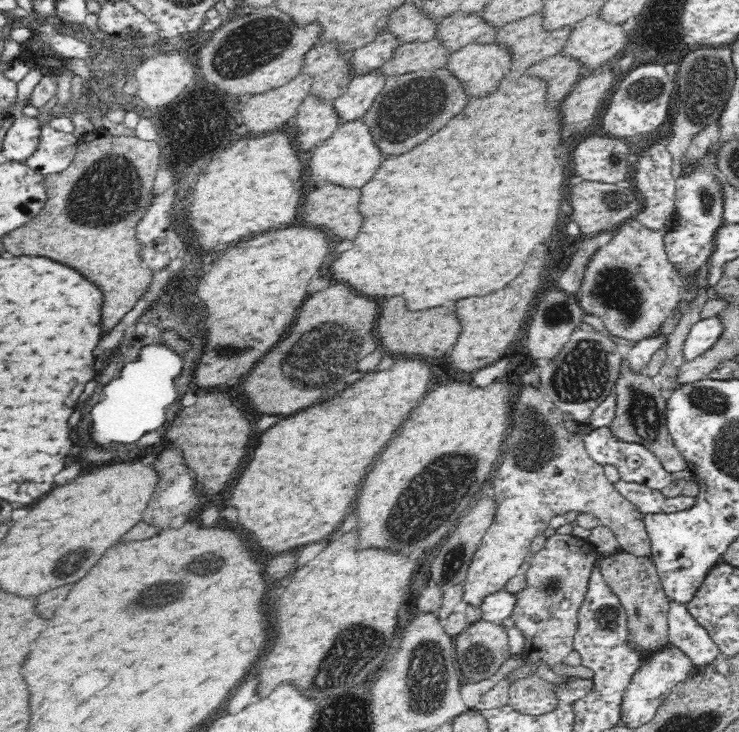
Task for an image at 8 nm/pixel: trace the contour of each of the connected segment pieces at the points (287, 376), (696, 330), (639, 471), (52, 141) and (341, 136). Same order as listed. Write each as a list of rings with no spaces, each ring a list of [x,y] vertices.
[[[334,284],[312,294],[308,302],[302,306],[298,322],[294,324],[294,328],[290,328],[288,338],[282,340],[282,344],[278,344],[276,348],[272,348],[272,352],[266,352],[266,356],[258,360],[258,368],[254,368],[254,378],[248,378],[246,394],[252,406],[258,412],[268,414],[302,412],[302,408],[310,408],[312,404],[318,404],[318,400],[326,400],[326,396],[334,396],[334,392],[342,392],[344,386],[356,382],[360,376],[364,376],[364,372],[360,370],[362,356],[370,354],[378,346],[376,338],[378,316],[380,316],[380,302],[364,294],[358,294],[358,290],[348,284]]]
[[[706,318],[694,324],[683,344],[685,362],[698,358],[713,345],[722,332],[717,318]]]
[[[608,427],[594,429],[584,436],[584,444],[589,450],[590,457],[602,466],[612,466],[618,470],[621,480],[628,483],[644,484],[654,490],[662,490],[674,480],[682,477],[682,473],[668,472],[659,458],[641,444],[626,444],[617,442],[609,436]]]
[[[45,123],[40,138],[40,148],[26,160],[26,165],[32,171],[45,177],[58,175],[74,164],[79,142],[71,132],[58,130]]]
[[[364,118],[343,121],[330,138],[321,141],[311,151],[310,170],[306,180],[312,187],[334,181],[334,183],[362,189],[378,173],[386,157]]]

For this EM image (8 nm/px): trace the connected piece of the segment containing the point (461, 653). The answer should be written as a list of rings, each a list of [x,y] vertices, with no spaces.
[[[478,619],[471,624],[470,628],[454,638],[457,660],[462,668],[465,681],[480,682],[490,679],[511,656],[508,629],[504,624],[496,623],[496,621]]]

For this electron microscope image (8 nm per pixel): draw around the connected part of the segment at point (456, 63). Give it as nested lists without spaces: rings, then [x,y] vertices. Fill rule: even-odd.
[[[474,41],[455,50],[447,66],[462,79],[470,96],[474,96],[498,86],[512,68],[512,64],[514,64],[514,50],[508,44],[496,41]]]

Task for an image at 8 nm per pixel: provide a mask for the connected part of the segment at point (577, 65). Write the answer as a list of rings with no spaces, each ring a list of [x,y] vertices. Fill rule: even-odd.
[[[557,53],[543,58],[526,70],[530,75],[538,75],[548,80],[548,94],[554,104],[562,104],[572,92],[575,84],[588,70],[582,59]]]

